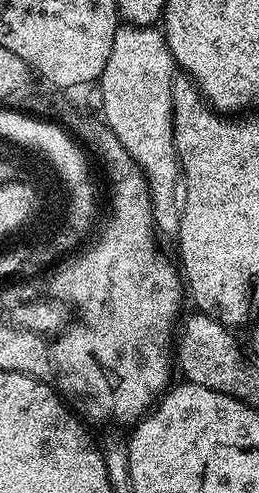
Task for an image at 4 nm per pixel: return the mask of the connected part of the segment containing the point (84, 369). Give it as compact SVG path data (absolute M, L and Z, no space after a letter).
M91 122L86 128L92 150L103 156L107 172L111 175L111 209L107 212L107 221L99 237L87 249L84 247L76 251L54 269L55 277L51 280L54 299L70 306L74 315L75 312L79 315L79 324L72 323L54 337L51 359L55 361L58 391L80 417L88 421L96 420L99 424L112 420L115 424L134 426L147 415L172 383L173 341L177 336L183 296L185 300L185 280L180 269L158 252L160 241L151 212L150 188L143 172L136 167L105 123Z

